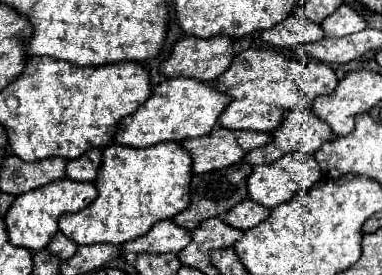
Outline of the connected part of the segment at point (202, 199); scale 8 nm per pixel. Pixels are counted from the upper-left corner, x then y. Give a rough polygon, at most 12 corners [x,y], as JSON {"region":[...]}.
{"region":[[249,163],[191,179],[191,203],[173,217],[191,231],[247,197]]}

